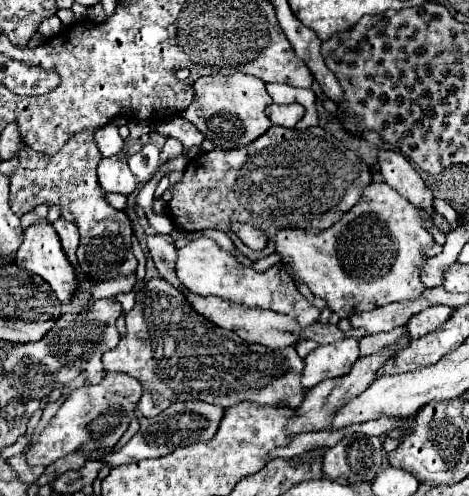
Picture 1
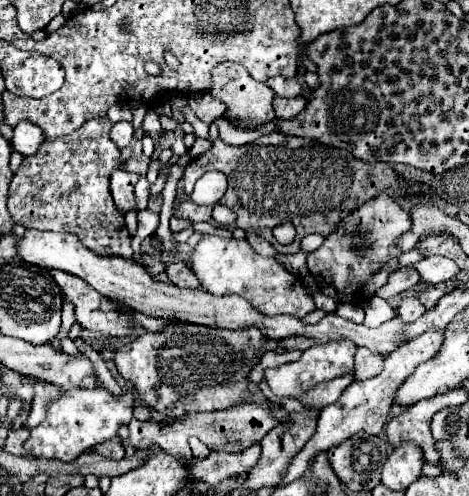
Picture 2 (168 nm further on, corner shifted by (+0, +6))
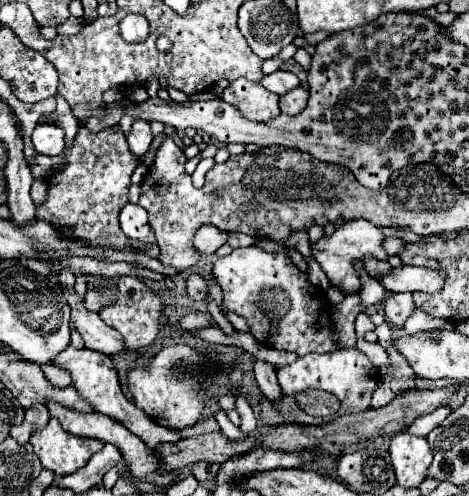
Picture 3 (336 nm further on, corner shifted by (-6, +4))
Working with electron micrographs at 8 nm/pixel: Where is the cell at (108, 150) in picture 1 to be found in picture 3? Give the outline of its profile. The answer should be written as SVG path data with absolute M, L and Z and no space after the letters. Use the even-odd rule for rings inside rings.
M135 121L133 123L133 129L131 133L127 135L127 143L131 147L131 151L141 157L149 151L151 143L153 143L153 133L151 133L151 127L149 123L143 123L143 121Z

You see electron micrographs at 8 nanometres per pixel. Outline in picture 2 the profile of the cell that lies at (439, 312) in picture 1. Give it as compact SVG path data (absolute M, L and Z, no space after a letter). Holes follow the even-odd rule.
M405 297L405 299L399 303L399 317L401 317L403 321L415 321L415 319L419 319L425 311L427 311L425 305L421 305L417 297Z

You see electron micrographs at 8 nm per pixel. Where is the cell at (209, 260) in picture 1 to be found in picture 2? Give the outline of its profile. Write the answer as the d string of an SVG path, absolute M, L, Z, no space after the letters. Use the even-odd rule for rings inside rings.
M203 235L201 241L193 247L189 261L191 261L191 271L197 275L201 287L213 295L237 293L245 297L251 305L261 309L261 313L267 315L289 313L295 317L305 317L309 311L315 309L313 297L305 293L305 287L299 287L303 285L301 279L289 273L273 257L263 257L255 253L247 241Z

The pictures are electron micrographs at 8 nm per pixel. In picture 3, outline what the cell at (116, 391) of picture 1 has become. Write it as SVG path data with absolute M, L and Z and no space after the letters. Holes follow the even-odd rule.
M53 417L43 429L31 435L31 445L35 455L41 459L41 465L57 475L71 475L73 471L85 467L93 453L103 449L103 443L97 439L69 435Z

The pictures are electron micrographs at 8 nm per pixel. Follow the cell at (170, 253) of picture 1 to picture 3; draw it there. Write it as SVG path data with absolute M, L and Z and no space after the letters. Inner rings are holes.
M191 275L187 279L187 293L193 301L203 301L207 299L207 283L199 275Z

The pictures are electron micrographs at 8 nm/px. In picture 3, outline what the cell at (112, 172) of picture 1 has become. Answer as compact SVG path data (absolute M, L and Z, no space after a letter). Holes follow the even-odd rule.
M127 205L121 215L121 229L127 237L131 239L139 239L147 245L155 245L155 235L153 235L153 229L149 225L149 219L147 219L147 211L143 211L143 207L139 205Z

